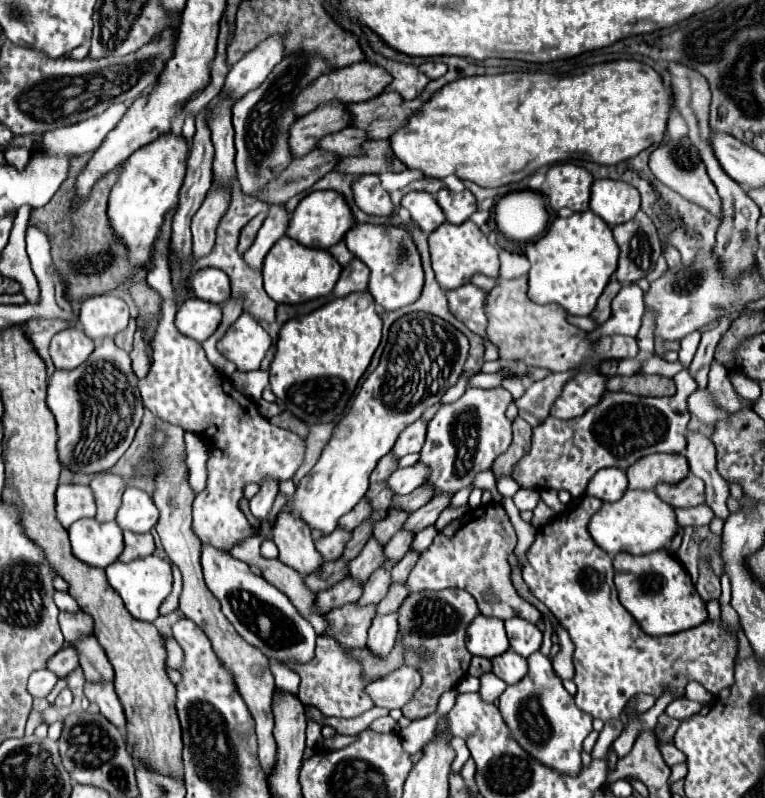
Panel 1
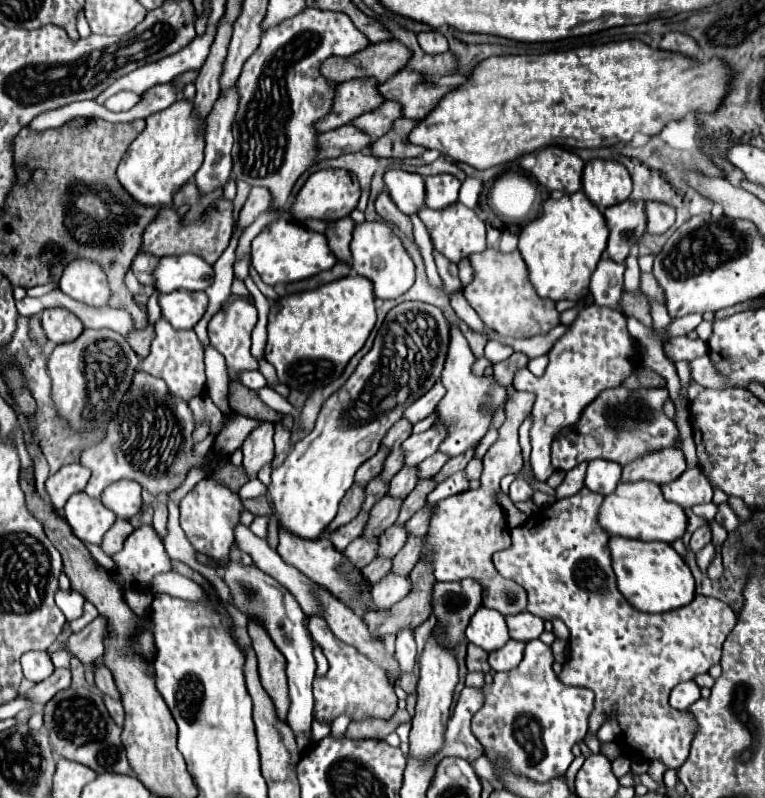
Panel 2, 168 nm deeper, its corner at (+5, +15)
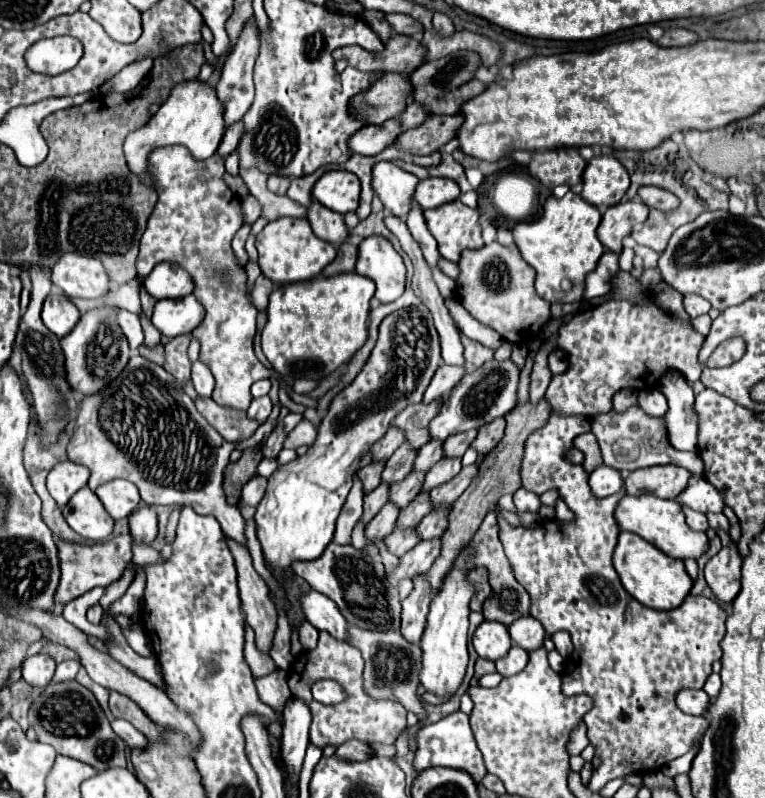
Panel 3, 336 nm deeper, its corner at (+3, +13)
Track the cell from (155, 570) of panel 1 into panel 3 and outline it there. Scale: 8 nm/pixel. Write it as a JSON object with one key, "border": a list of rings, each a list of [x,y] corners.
{"border":[[[138,507],[132,511],[128,517],[130,523],[130,535],[136,543],[146,543],[150,545],[158,533],[158,521],[156,521],[156,511],[150,507]]]}

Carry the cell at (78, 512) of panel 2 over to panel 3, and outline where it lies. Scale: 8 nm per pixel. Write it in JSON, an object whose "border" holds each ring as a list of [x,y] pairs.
{"border":[[[88,487],[76,491],[62,513],[66,523],[84,539],[102,541],[112,535],[114,519],[108,519],[108,513],[100,507],[100,499]]]}

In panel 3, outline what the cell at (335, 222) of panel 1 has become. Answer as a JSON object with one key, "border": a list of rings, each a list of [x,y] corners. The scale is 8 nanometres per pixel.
{"border":[[[328,171],[324,173],[312,191],[312,197],[336,213],[356,211],[360,197],[360,179],[350,171]]]}

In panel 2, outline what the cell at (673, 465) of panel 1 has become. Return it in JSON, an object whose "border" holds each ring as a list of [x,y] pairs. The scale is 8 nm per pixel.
{"border":[[[670,447],[662,451],[650,451],[638,459],[634,459],[630,465],[622,469],[622,481],[654,481],[658,485],[674,481],[680,477],[686,469],[686,459],[682,451]]]}

